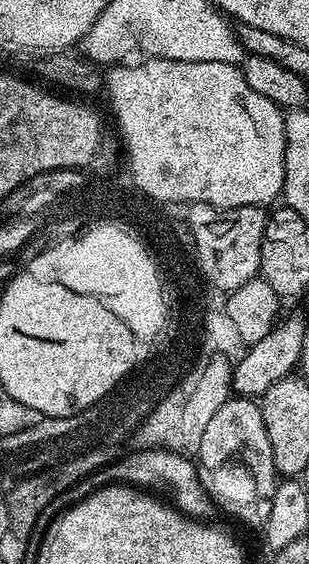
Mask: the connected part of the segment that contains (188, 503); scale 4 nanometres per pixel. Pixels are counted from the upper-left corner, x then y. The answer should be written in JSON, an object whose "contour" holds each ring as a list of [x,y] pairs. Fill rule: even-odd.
{"contour":[[[163,447],[135,448],[121,457],[90,473],[63,493],[53,498],[48,506],[48,511],[53,514],[60,514],[73,504],[78,504],[83,498],[87,498],[98,488],[103,488],[109,483],[130,484],[133,487],[148,488],[159,492],[167,490],[172,503],[182,513],[193,519],[207,520],[213,512],[216,513],[217,506],[209,496],[209,492],[203,487],[198,477],[198,464],[188,455],[172,452]]]}

